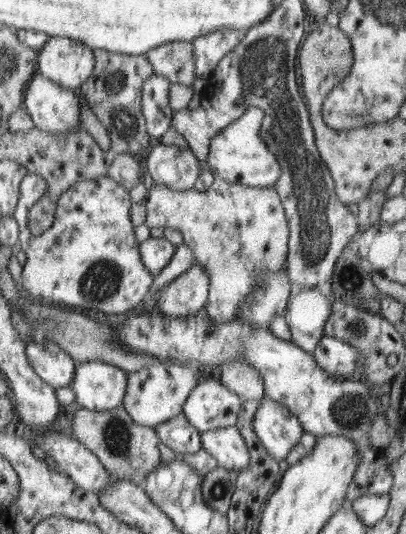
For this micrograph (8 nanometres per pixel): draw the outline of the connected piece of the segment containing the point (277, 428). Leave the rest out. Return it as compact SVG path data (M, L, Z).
M262 398L257 404L253 427L258 440L274 460L284 460L303 435L300 421L282 403Z

